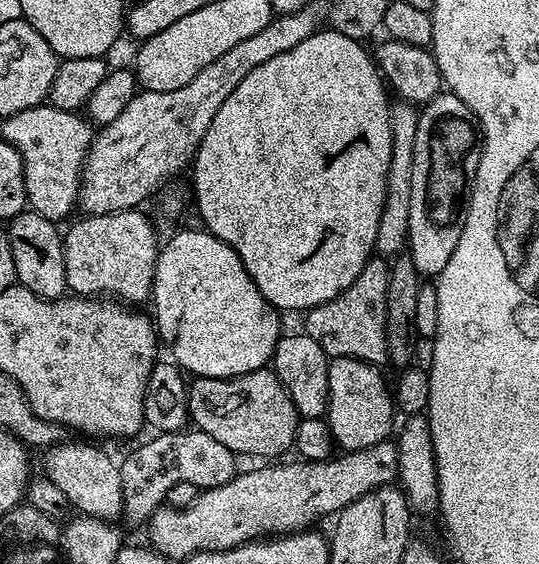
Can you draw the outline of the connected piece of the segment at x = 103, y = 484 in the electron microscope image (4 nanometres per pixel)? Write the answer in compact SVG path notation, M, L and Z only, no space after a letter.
M70 443L55 444L45 453L44 475L52 482L56 482L56 487L62 493L68 494L71 509L77 510L83 516L94 516L103 522L114 522L114 519L118 515L121 517L124 512L122 487L120 486L120 474L116 460L92 445L95 443Z

